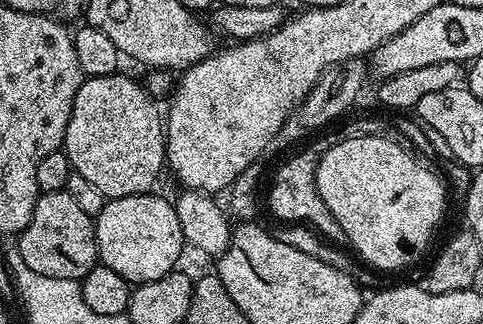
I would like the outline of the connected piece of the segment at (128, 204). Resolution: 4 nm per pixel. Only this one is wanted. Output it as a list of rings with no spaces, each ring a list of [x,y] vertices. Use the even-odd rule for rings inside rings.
[[[158,192],[109,199],[94,219],[94,235],[99,263],[120,272],[131,284],[160,280],[160,276],[172,273],[184,251],[184,232],[180,232],[173,201],[161,198]]]

